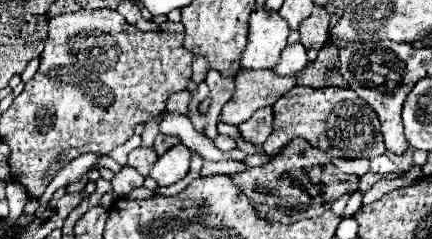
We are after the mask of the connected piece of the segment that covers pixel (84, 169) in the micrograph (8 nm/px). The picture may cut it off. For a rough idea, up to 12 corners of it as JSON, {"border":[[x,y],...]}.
{"border":[[86,153],[65,165],[38,199],[46,205],[58,188],[79,181],[99,156]]}

